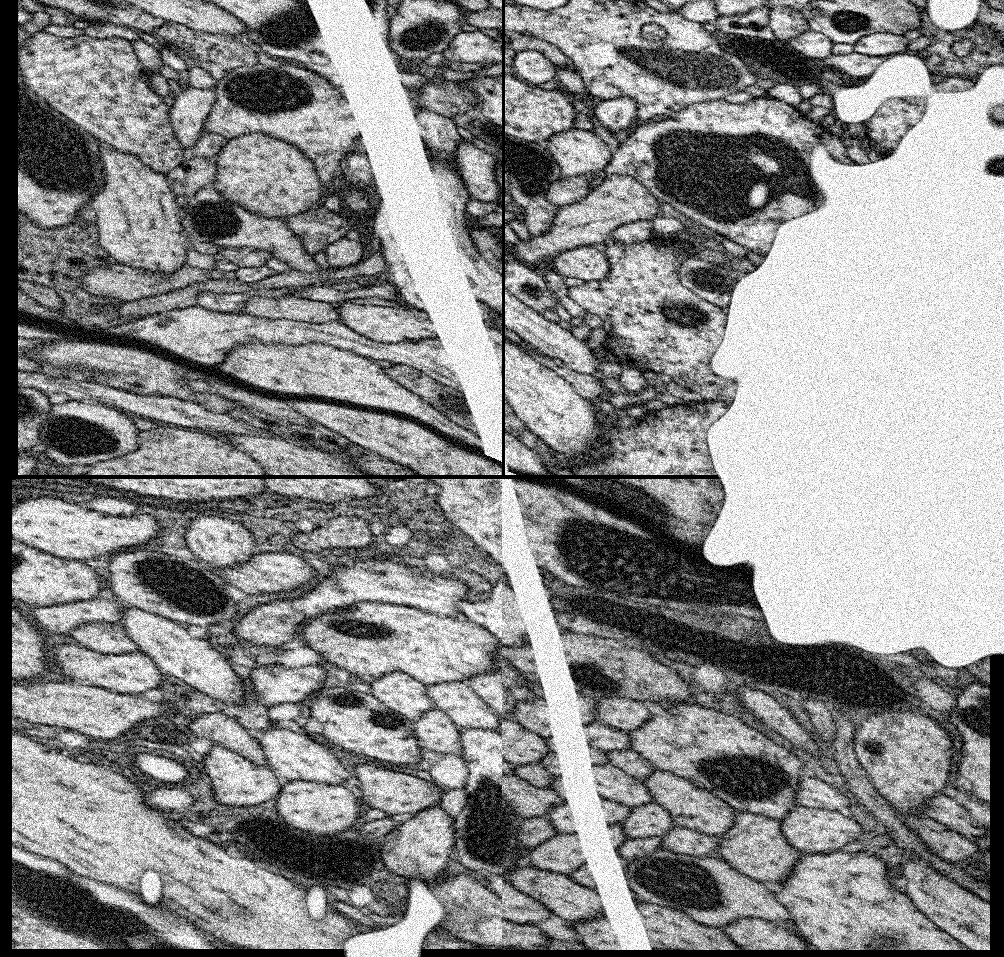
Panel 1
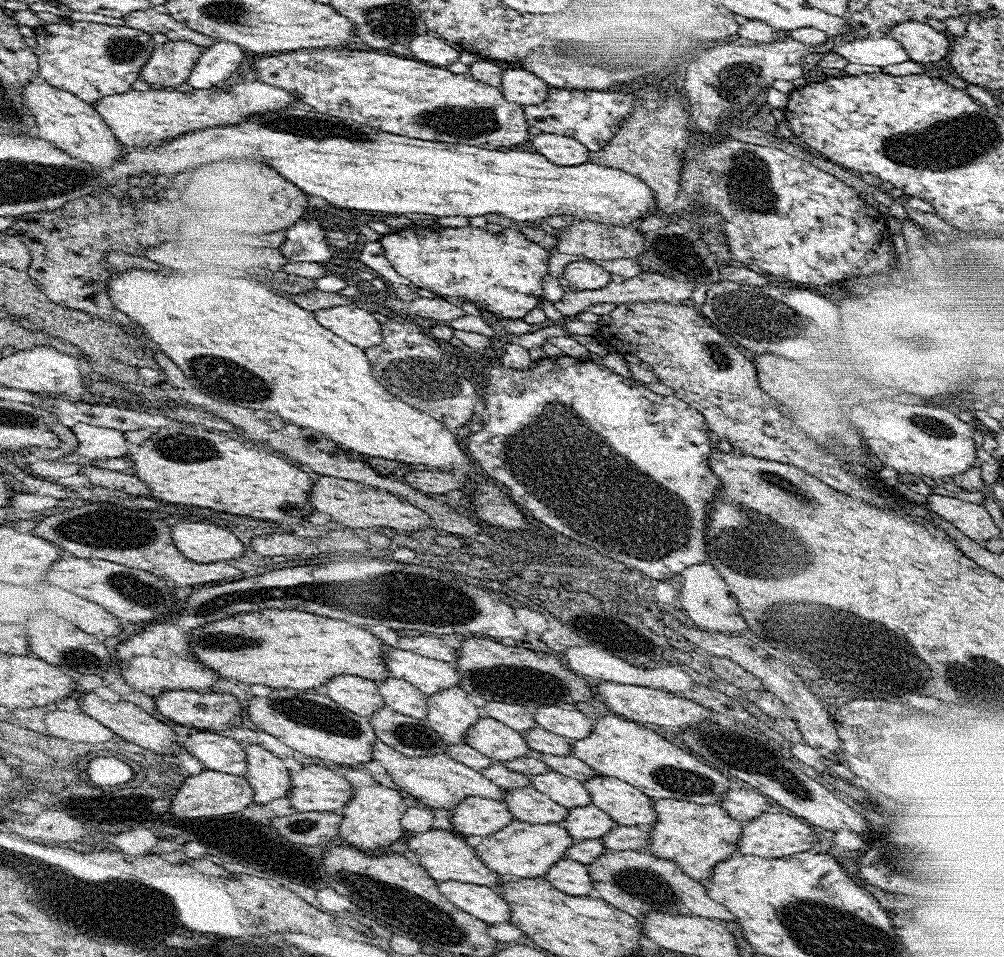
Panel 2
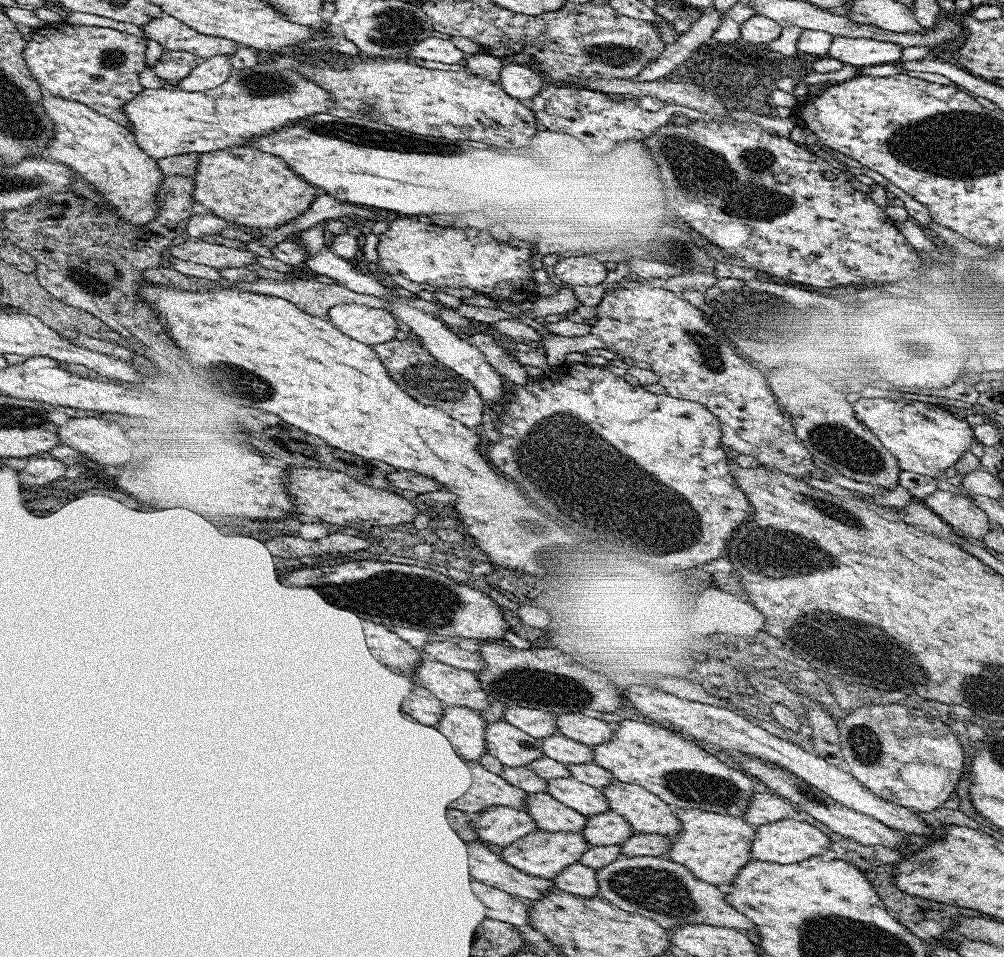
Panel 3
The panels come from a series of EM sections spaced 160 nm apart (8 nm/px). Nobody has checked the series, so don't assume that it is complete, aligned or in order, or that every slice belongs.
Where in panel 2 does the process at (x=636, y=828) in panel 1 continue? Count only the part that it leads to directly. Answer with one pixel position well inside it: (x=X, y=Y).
(x=586, y=823)

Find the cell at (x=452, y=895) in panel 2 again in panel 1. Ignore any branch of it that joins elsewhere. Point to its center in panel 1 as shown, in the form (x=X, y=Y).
(x=502, y=899)

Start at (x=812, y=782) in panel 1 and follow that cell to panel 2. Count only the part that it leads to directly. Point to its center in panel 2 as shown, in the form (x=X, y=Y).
(x=745, y=806)

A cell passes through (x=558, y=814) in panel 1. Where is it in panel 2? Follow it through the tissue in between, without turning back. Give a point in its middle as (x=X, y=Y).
(x=529, y=805)

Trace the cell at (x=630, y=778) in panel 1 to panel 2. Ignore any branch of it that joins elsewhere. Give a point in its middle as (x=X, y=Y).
(x=569, y=792)

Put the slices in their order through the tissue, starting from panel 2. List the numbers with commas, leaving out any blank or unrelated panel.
2, 3, 1

